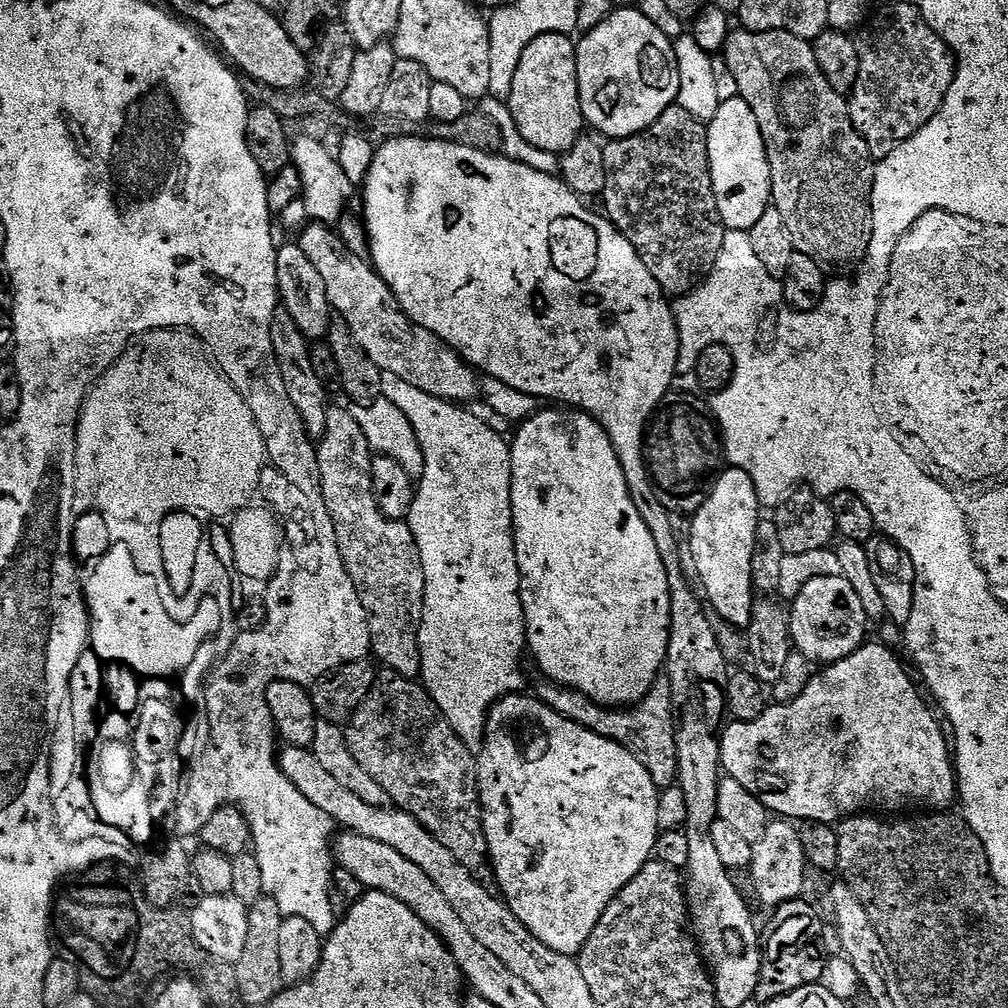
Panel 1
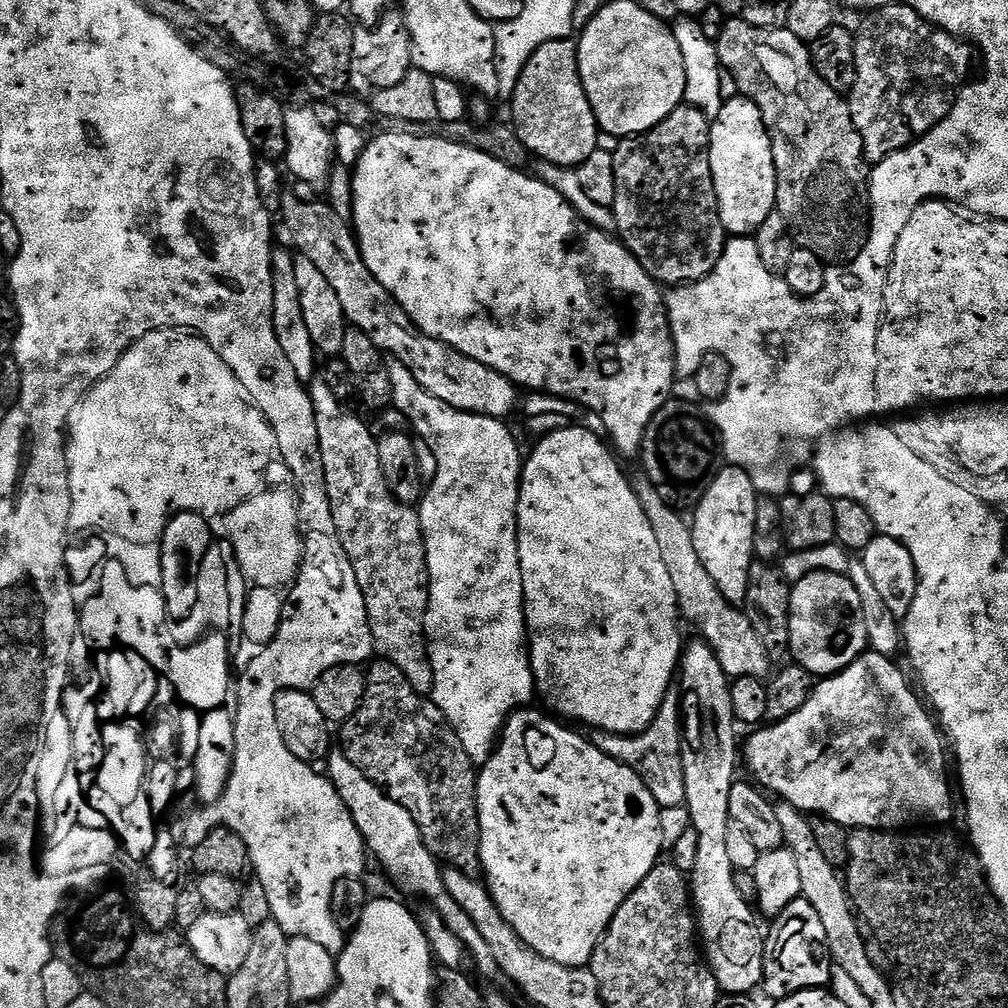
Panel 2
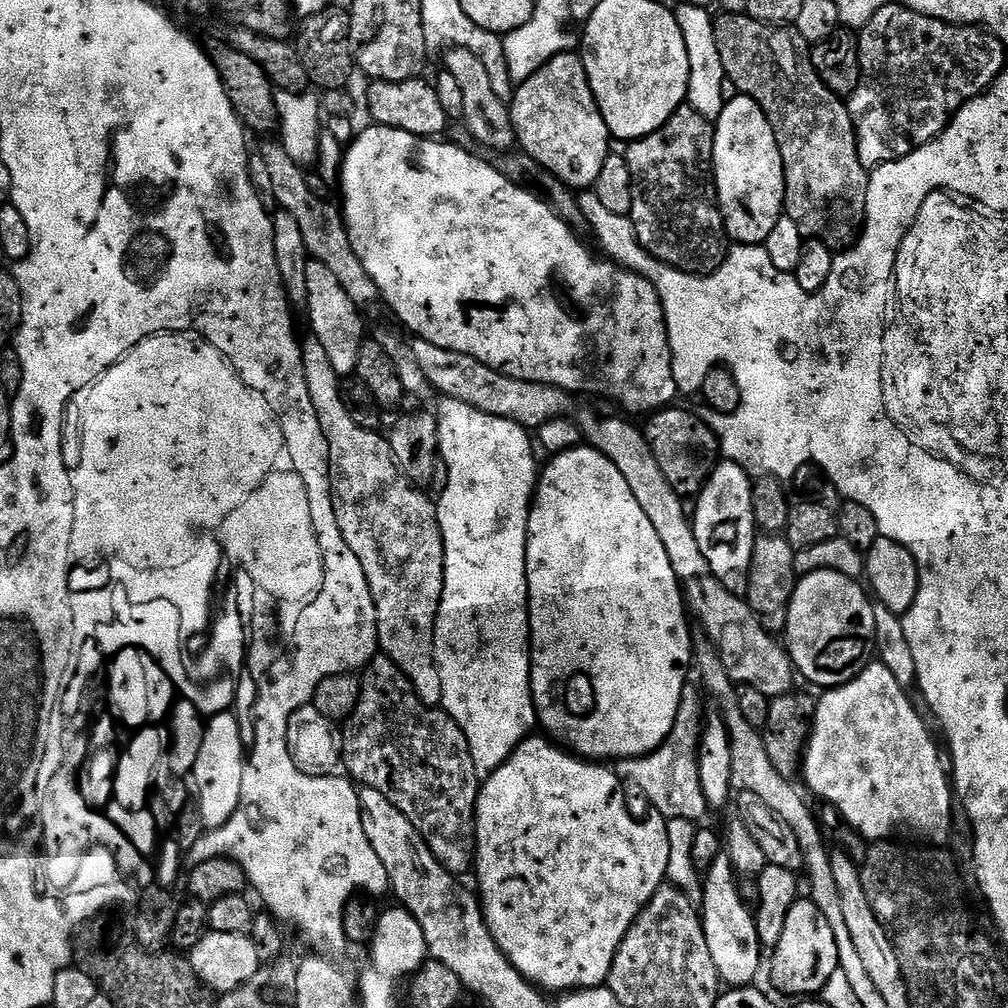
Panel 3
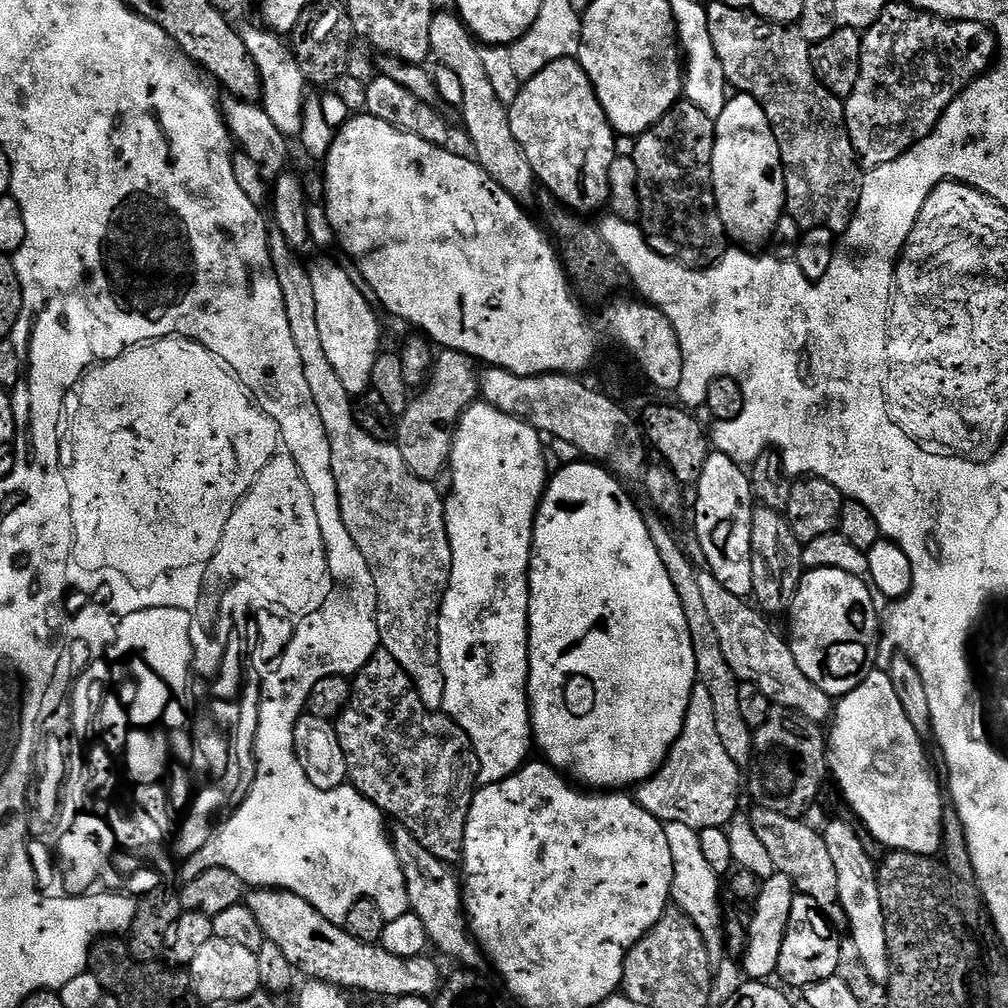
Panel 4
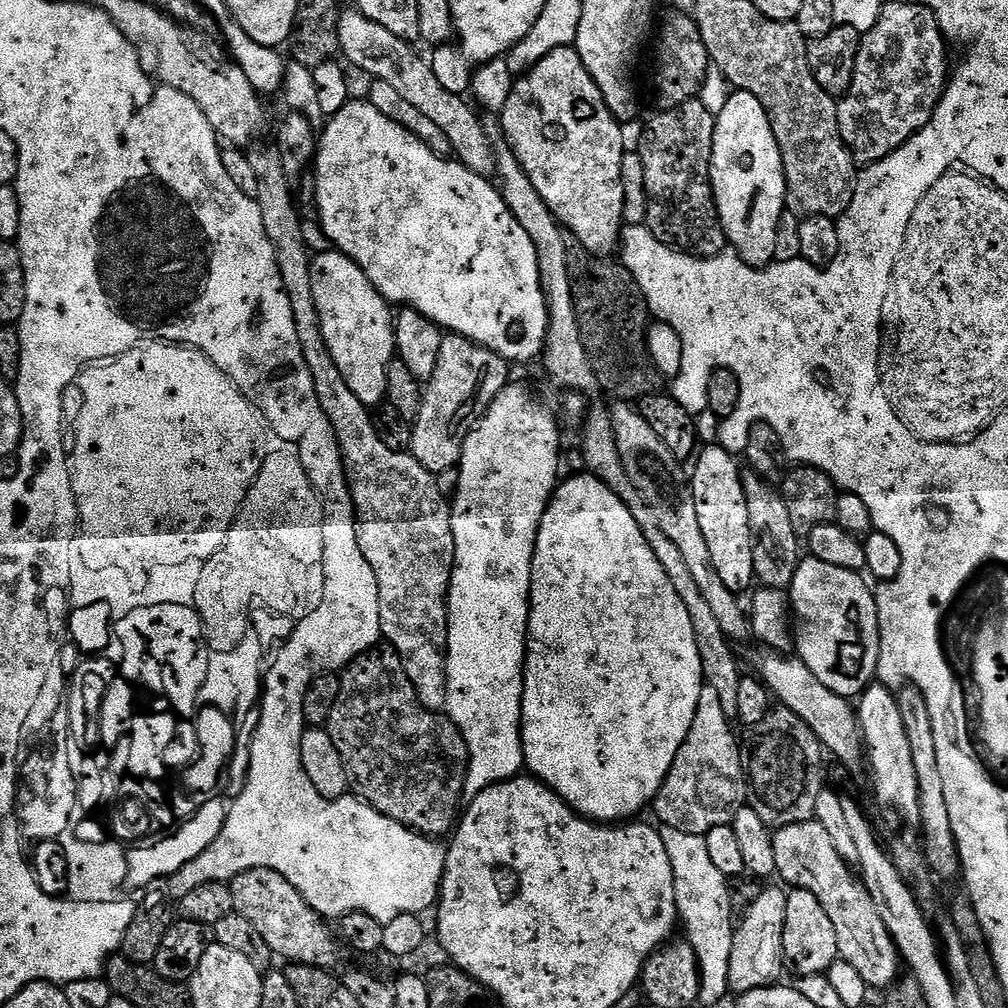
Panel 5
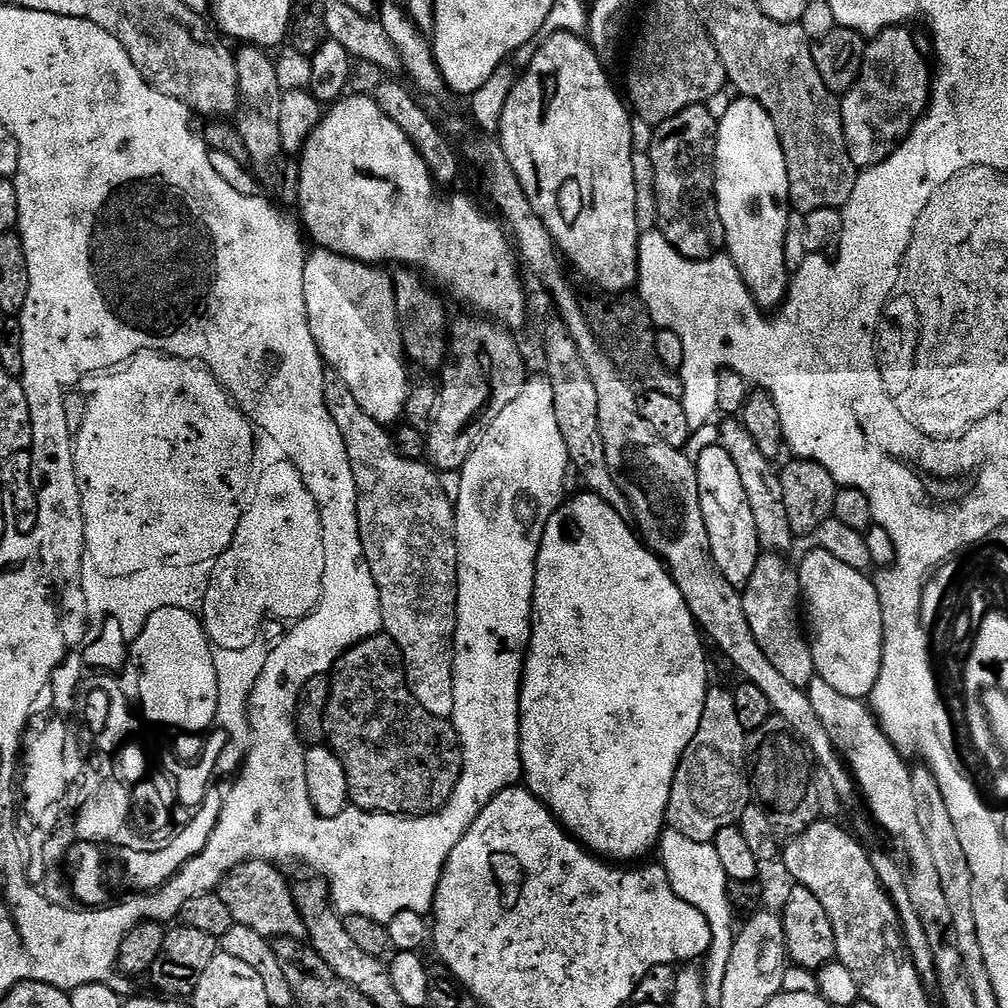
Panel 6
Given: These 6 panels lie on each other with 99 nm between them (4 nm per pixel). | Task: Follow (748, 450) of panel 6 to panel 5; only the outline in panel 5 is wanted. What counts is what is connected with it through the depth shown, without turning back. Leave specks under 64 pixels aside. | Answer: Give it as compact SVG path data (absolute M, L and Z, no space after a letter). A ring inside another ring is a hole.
M748 474L743 477L743 481L746 494L746 514L750 514L750 534L754 550L756 580L766 588L791 589L792 579L802 559L802 540L794 522L790 522L790 510L786 510L783 495L777 489L775 492L768 485L771 483L765 477Z

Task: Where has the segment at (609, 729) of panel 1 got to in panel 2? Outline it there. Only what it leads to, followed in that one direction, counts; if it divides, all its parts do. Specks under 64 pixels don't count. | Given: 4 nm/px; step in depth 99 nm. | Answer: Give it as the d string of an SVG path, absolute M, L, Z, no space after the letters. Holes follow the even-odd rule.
M679 715L672 716L668 720L669 732L663 732L660 726L653 726L647 732L641 732L635 736L619 736L617 732L591 733L590 739L598 750L610 754L615 760L621 760L629 764L640 773L640 777L654 794L661 809L679 808L685 803L686 778L684 777L684 762L682 759L682 720Z

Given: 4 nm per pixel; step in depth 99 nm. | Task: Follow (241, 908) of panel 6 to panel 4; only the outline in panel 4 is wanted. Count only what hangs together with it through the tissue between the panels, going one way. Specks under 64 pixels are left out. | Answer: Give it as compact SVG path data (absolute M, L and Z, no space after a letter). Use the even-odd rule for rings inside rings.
M257 888L247 893L246 903L250 914L258 918L258 926L262 926L265 941L278 946L278 950L282 950L287 960L294 962L296 969L305 977L324 980L341 990L357 988L372 996L389 996L392 1002L401 1000L403 996L432 998L440 990L440 968L428 954L400 956L397 952L386 951L380 944L358 942L358 938L350 938L337 921L318 914L306 898L298 898L293 892Z

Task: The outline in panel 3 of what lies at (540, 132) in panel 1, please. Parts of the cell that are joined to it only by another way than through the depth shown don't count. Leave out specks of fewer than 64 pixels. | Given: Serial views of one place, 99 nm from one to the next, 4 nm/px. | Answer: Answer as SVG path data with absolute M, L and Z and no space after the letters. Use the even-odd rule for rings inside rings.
M575 51L563 52L526 82L522 82L510 101L516 143L534 162L554 174L568 188L588 190L602 172L602 162L610 154L608 127L596 105L584 61Z

